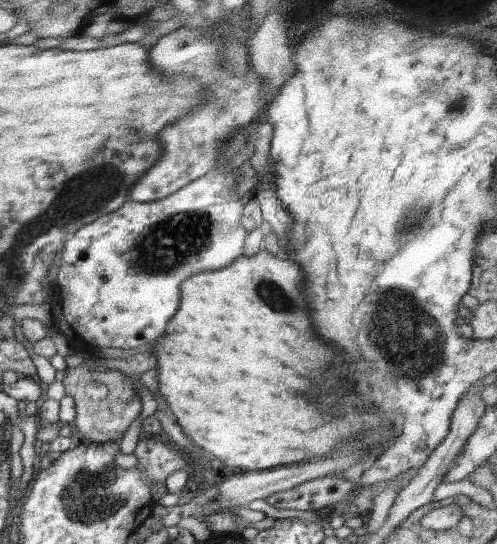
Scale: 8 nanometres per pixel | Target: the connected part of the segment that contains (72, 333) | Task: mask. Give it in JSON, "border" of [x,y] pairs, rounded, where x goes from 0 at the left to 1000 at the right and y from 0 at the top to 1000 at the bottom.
{"border":[[[507,261],[493,272],[469,285],[467,292],[457,301],[447,301],[435,311],[421,314],[402,329],[384,333],[374,344],[360,347],[354,355],[340,358],[324,368],[312,371],[288,373],[276,369],[254,371],[243,382],[225,392],[203,395],[199,403],[175,410],[165,419],[159,419],[143,436],[131,443],[127,454],[125,472],[121,478],[121,491],[117,491],[115,507],[109,513],[109,535],[105,540],[103,561],[103,601],[129,616],[137,627],[137,634],[147,640],[151,647],[171,647],[185,651],[187,645],[199,638],[231,638],[231,642],[272,642],[290,631],[308,631],[316,623],[328,619],[332,601],[340,586],[352,579],[364,557],[364,533],[360,524],[380,513],[388,506],[398,506],[408,498],[445,496],[461,487],[467,487],[481,472],[491,469],[489,450],[493,436],[497,436],[497,423],[485,412],[485,397],[489,397],[489,382],[497,366],[481,364],[475,355],[475,311],[489,300],[497,300],[497,292],[507,285]]]}

